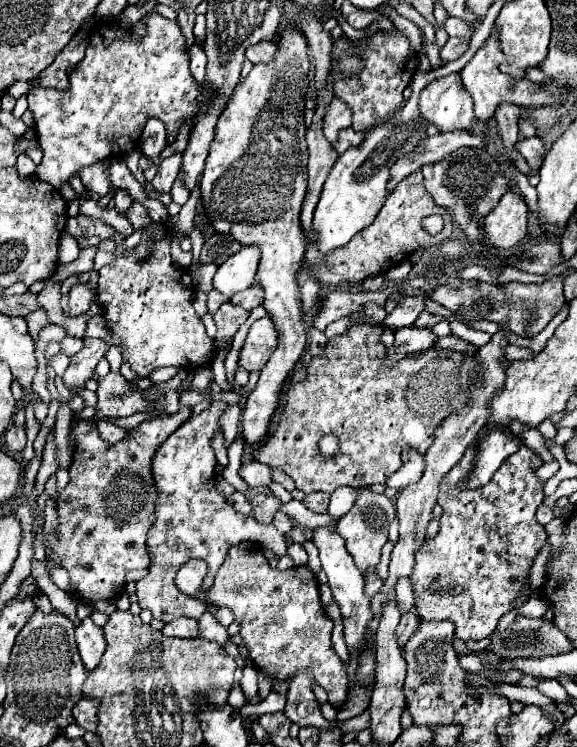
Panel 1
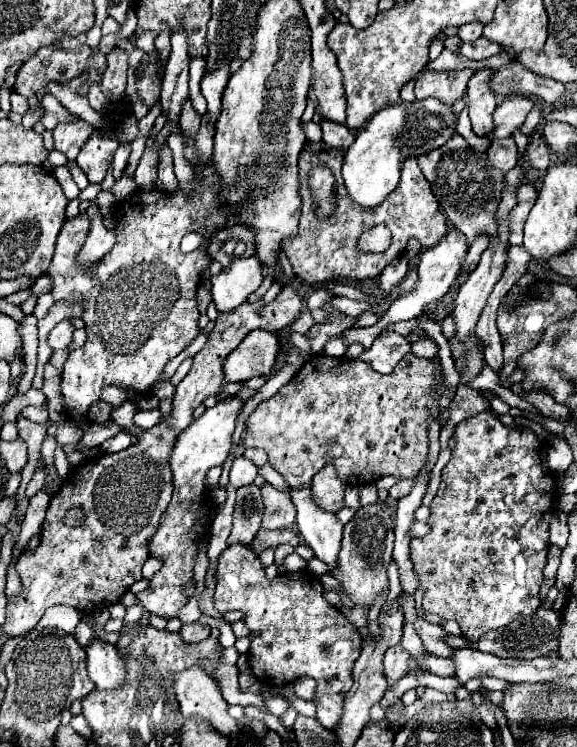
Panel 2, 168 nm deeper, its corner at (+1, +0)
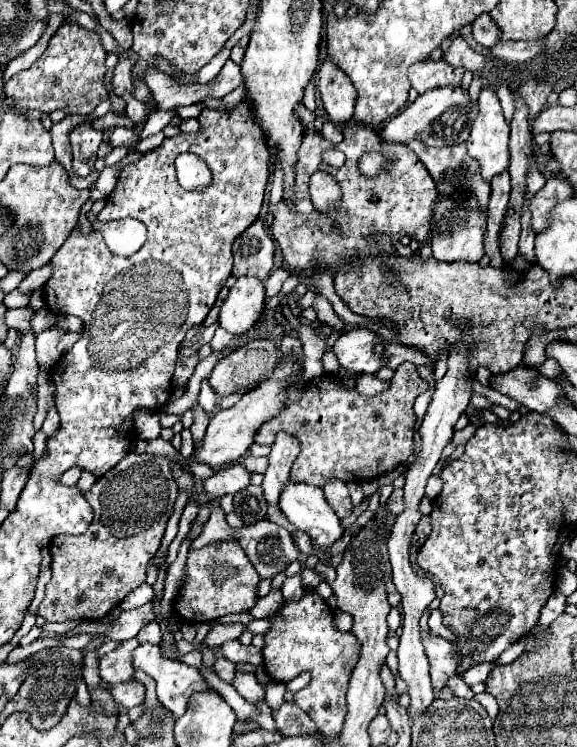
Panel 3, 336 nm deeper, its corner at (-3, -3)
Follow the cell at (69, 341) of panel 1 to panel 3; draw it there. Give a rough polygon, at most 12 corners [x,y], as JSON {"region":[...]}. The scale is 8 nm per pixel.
{"region":[[59,327],[37,335],[35,349],[41,367],[53,367],[61,357]]}

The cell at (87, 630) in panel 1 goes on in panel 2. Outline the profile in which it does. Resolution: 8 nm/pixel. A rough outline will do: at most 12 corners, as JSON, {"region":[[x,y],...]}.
{"region":[[109,642],[87,648],[87,670],[97,690],[125,682],[125,662]]}

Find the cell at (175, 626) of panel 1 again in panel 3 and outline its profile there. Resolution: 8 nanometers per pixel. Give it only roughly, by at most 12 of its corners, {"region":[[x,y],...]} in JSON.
{"region":[[213,623],[203,645],[219,647],[237,639],[245,625]]}

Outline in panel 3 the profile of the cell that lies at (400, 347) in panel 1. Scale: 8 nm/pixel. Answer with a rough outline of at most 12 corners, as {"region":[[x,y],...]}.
{"region":[[351,329],[333,351],[343,369],[357,375],[385,367],[379,333]]}

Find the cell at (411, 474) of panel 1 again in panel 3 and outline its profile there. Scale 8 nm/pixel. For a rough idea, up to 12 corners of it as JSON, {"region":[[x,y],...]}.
{"region":[[393,489],[387,509],[399,515],[403,505],[403,489]]}

